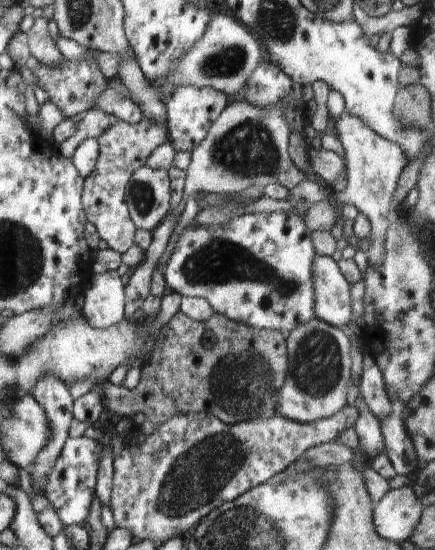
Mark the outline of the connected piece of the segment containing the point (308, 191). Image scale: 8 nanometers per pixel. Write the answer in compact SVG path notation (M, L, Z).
M344 112L336 119L336 132L345 152L347 180L345 189L336 192L332 187L320 186L316 181L304 179L294 188L291 188L289 200L292 201L293 205L300 198L314 204L322 200L331 200L331 195L334 193L334 196L338 197L343 204L354 204L360 213L369 218L372 224L372 232L369 234L371 245L368 247L366 255L369 264L375 265L381 261L384 254L384 238L386 229L390 225L386 218L389 212L388 204L390 204L392 194L396 190L396 183L400 178L400 174L402 174L403 167L406 166L409 160L409 156L405 154L400 145L380 136L353 114Z

